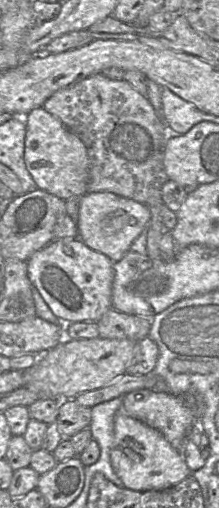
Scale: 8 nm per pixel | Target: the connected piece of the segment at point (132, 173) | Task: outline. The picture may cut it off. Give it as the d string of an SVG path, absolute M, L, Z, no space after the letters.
M101 72L58 90L45 101L43 107L84 143L89 157L87 193L110 192L148 207L158 207L166 228L172 230L176 226L176 213L168 209L162 199L162 186L168 179L163 166L163 157L167 139L182 134L170 130L146 96L136 91L124 79L110 79Z

